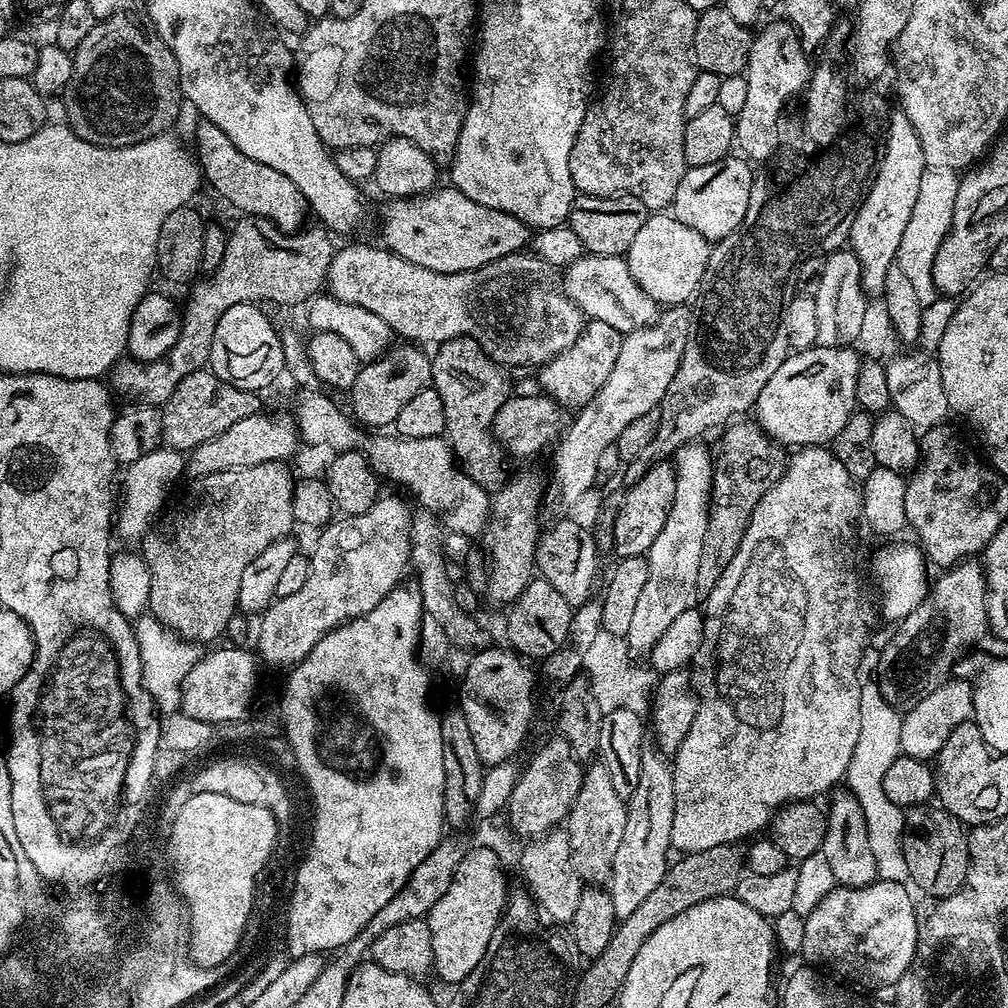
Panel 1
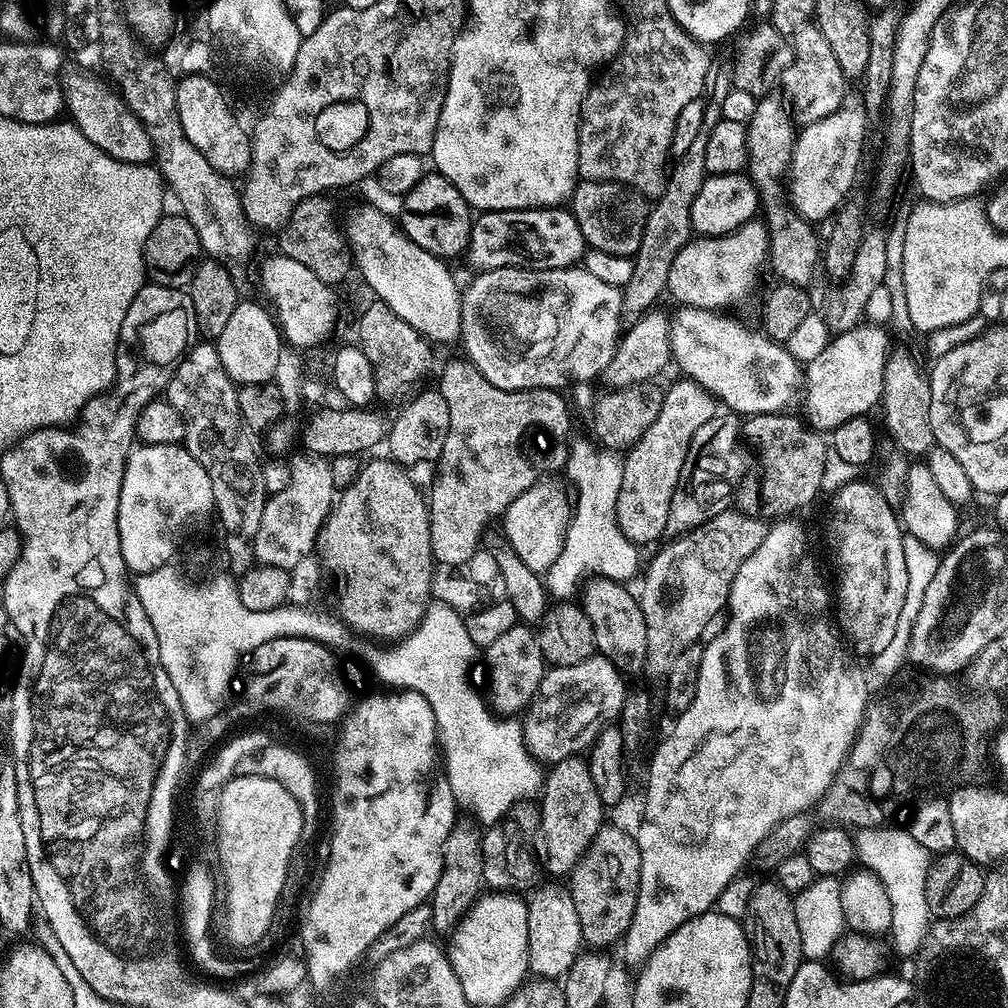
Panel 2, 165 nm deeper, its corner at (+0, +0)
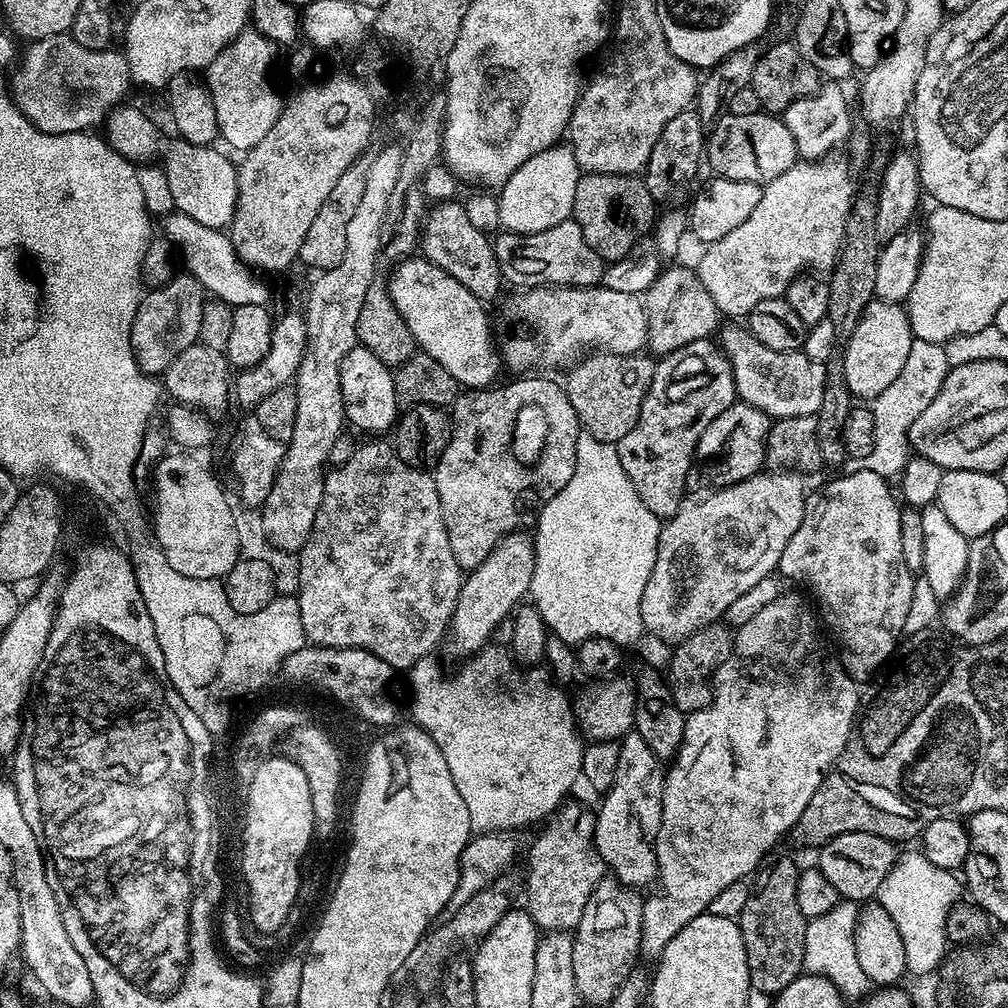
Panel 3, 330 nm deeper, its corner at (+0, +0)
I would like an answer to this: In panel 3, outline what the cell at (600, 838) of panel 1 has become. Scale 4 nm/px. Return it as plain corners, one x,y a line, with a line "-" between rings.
605,878
590,894
586,910
574,929
572,953
574,954
574,978
581,1001
606,1006
622,986
633,968
637,967
636,956
641,953
642,914
644,900
639,891
625,886
615,878

